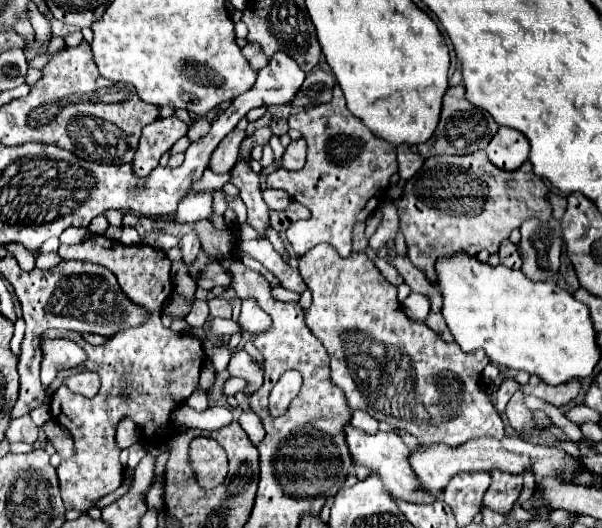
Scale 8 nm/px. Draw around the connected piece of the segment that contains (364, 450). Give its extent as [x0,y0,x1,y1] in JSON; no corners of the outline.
[343,424,435,504]

